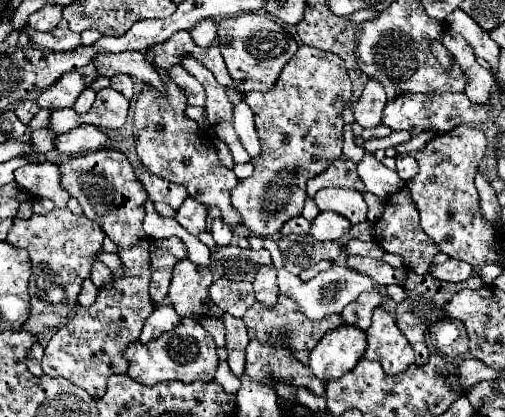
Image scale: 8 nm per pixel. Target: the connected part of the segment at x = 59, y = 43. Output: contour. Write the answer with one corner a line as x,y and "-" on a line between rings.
24,26
20,28
20,32
26,32
32,44
52,50
52,52
68,52
68,50
76,50
84,46
80,42
80,34
74,34
68,28
54,28
52,32
38,32
38,30
32,30
30,26

